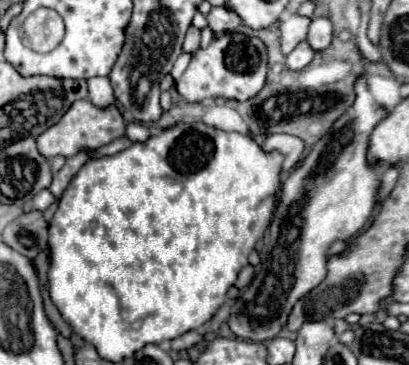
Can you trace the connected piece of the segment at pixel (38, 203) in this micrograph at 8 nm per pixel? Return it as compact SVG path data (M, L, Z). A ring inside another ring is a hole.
M41 189L37 195L35 195L35 199L33 199L33 209L39 209L39 211L45 211L51 203L55 201L55 197L53 197L53 193L49 191L49 189Z

